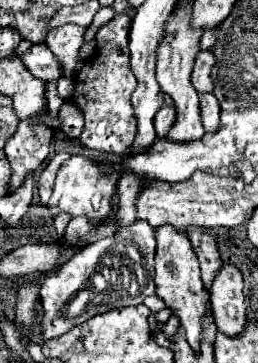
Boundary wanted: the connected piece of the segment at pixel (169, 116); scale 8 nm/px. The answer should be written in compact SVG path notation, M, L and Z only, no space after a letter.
M164 96L164 98L166 98L164 106L154 116L154 128L156 128L156 134L160 138L164 138L168 134L168 130L172 128L172 124L176 122L176 106L174 106L174 100L170 96Z

